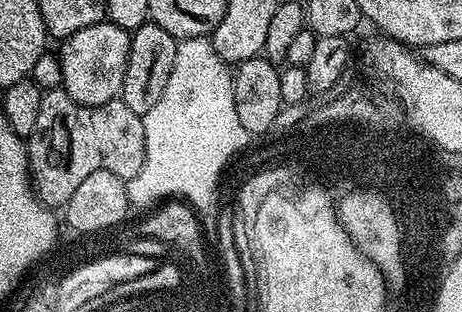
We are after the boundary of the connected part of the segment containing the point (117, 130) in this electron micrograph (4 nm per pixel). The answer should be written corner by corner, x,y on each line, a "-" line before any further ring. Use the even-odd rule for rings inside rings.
64,87
53,88
44,93
39,106
39,118
35,122
35,130
27,138
29,154
29,175
38,200
50,210
64,209
65,203
75,194
75,190
95,170
107,170
121,180
128,182
143,170
145,161
145,121
135,110
127,110
120,98
100,104
87,106
75,102
65,93

